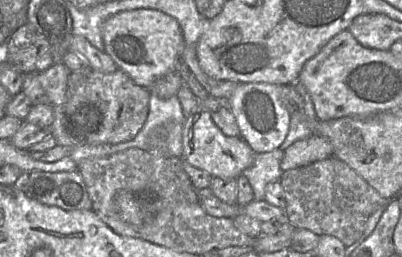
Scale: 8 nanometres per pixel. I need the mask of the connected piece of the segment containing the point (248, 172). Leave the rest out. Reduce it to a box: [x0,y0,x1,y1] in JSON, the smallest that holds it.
[242,148,284,200]

